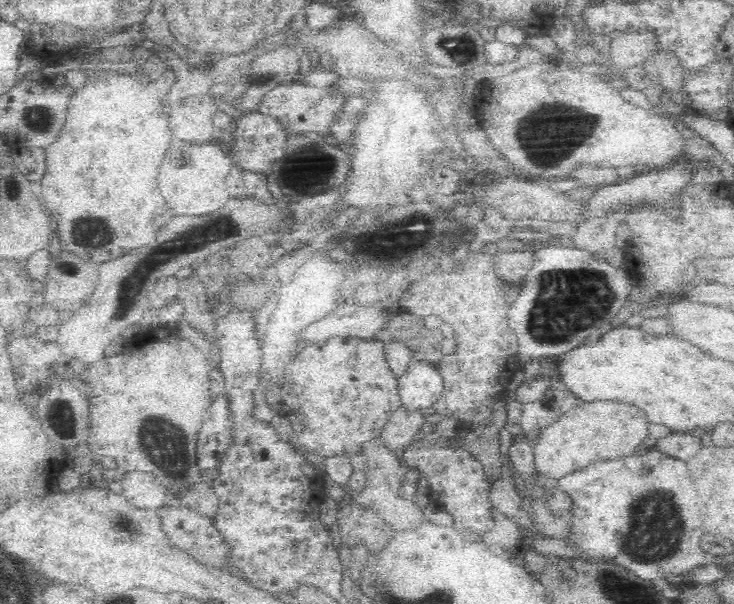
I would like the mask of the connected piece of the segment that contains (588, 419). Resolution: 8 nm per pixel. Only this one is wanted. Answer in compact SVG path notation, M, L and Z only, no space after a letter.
M582 402L582 406L572 408L570 412L562 414L554 424L544 428L539 434L533 437L534 454L536 454L536 468L550 476L550 478L562 478L574 470L582 470L594 462L600 460L612 460L616 456L628 456L636 454L638 446L644 446L642 440L646 440L648 432L656 434L654 428L648 428L648 416L642 408L628 404L628 402Z

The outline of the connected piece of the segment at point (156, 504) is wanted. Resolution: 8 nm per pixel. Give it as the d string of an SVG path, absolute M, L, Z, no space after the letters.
M128 472L128 474L119 473L116 478L122 478L124 496L128 502L140 508L159 510L168 500L166 487L162 485L156 475L145 472Z

